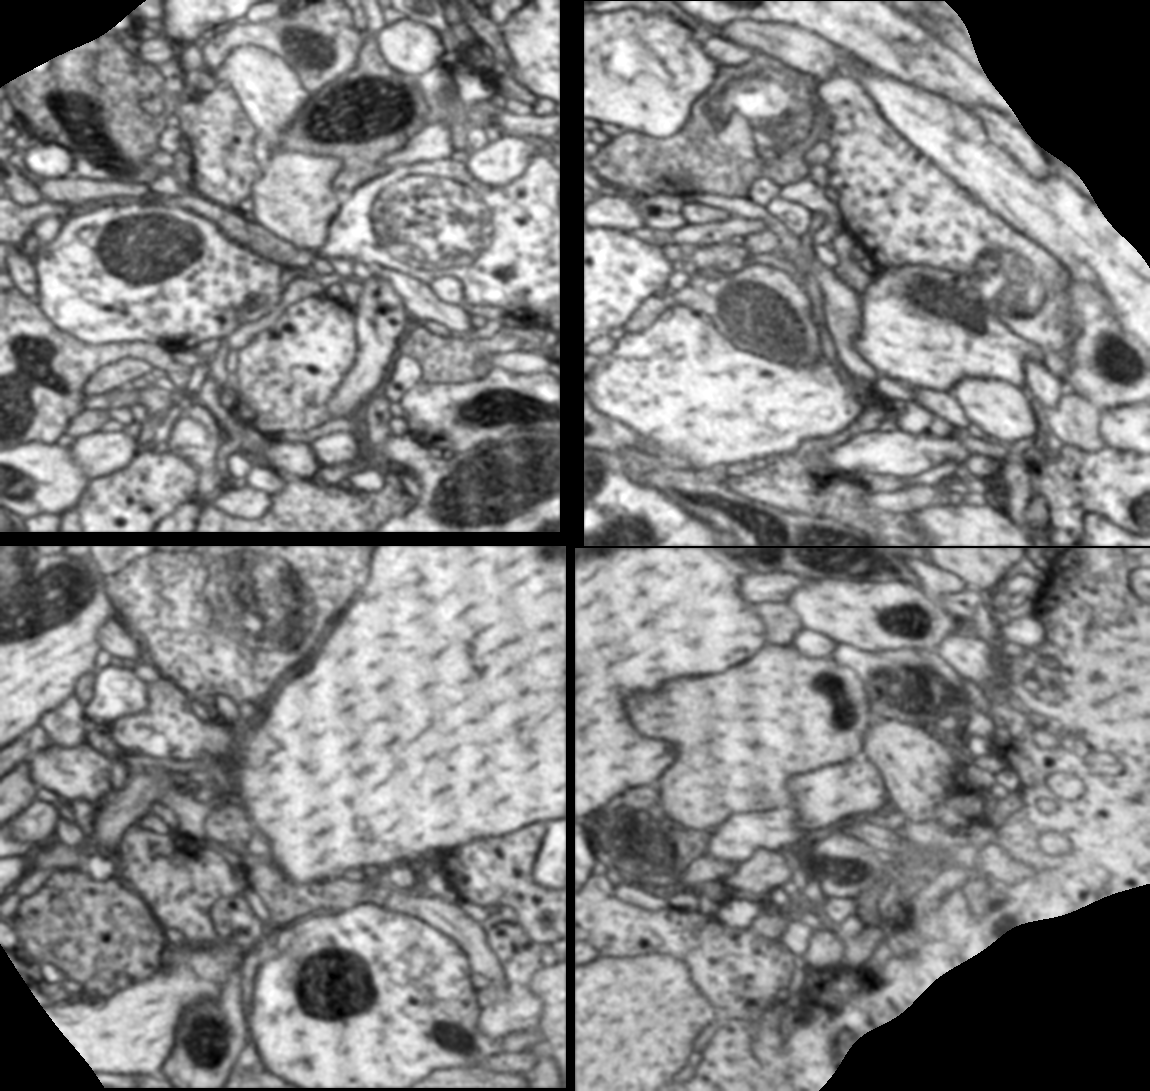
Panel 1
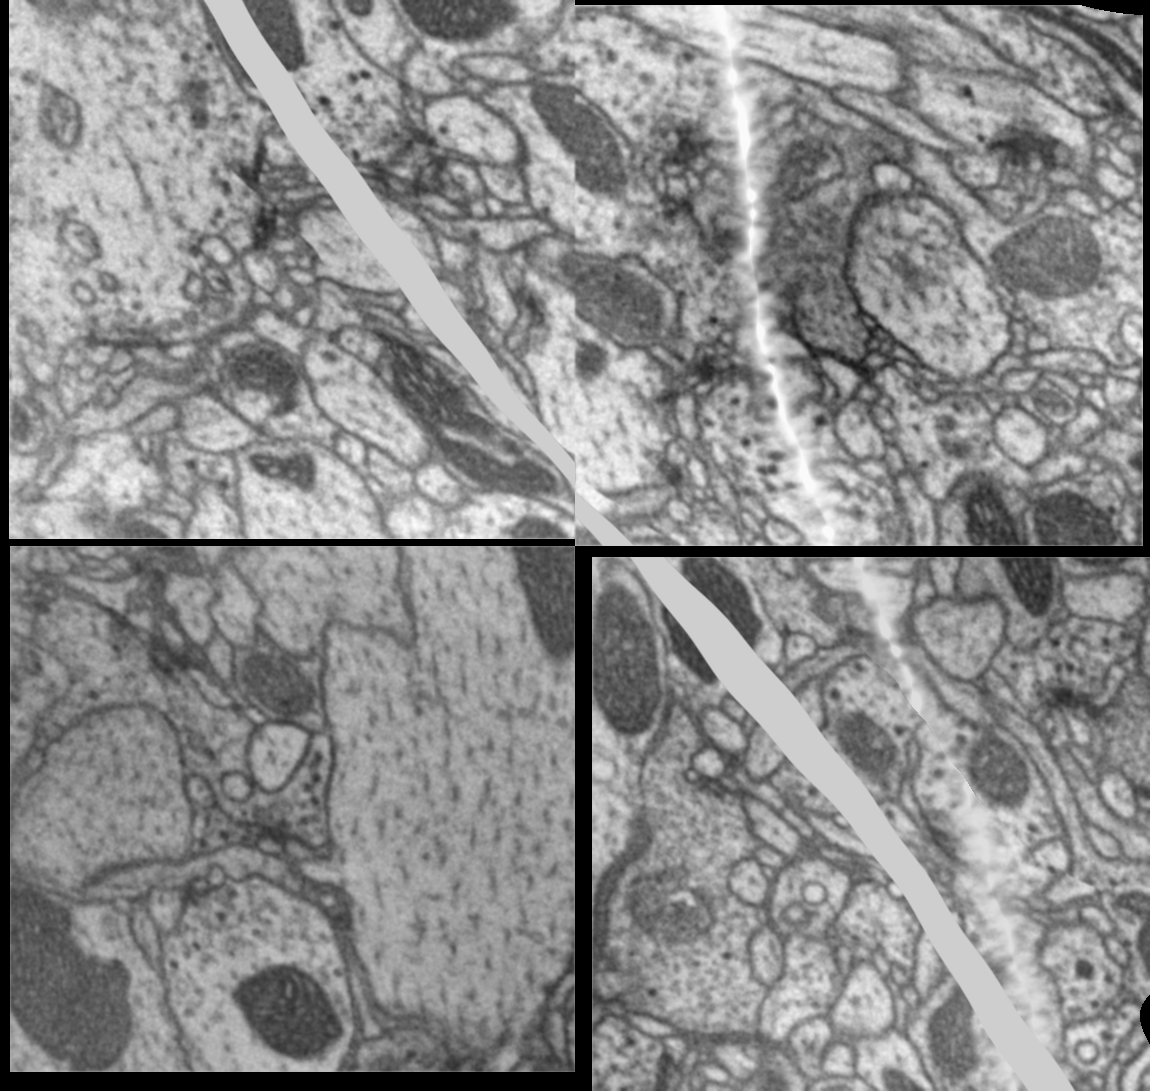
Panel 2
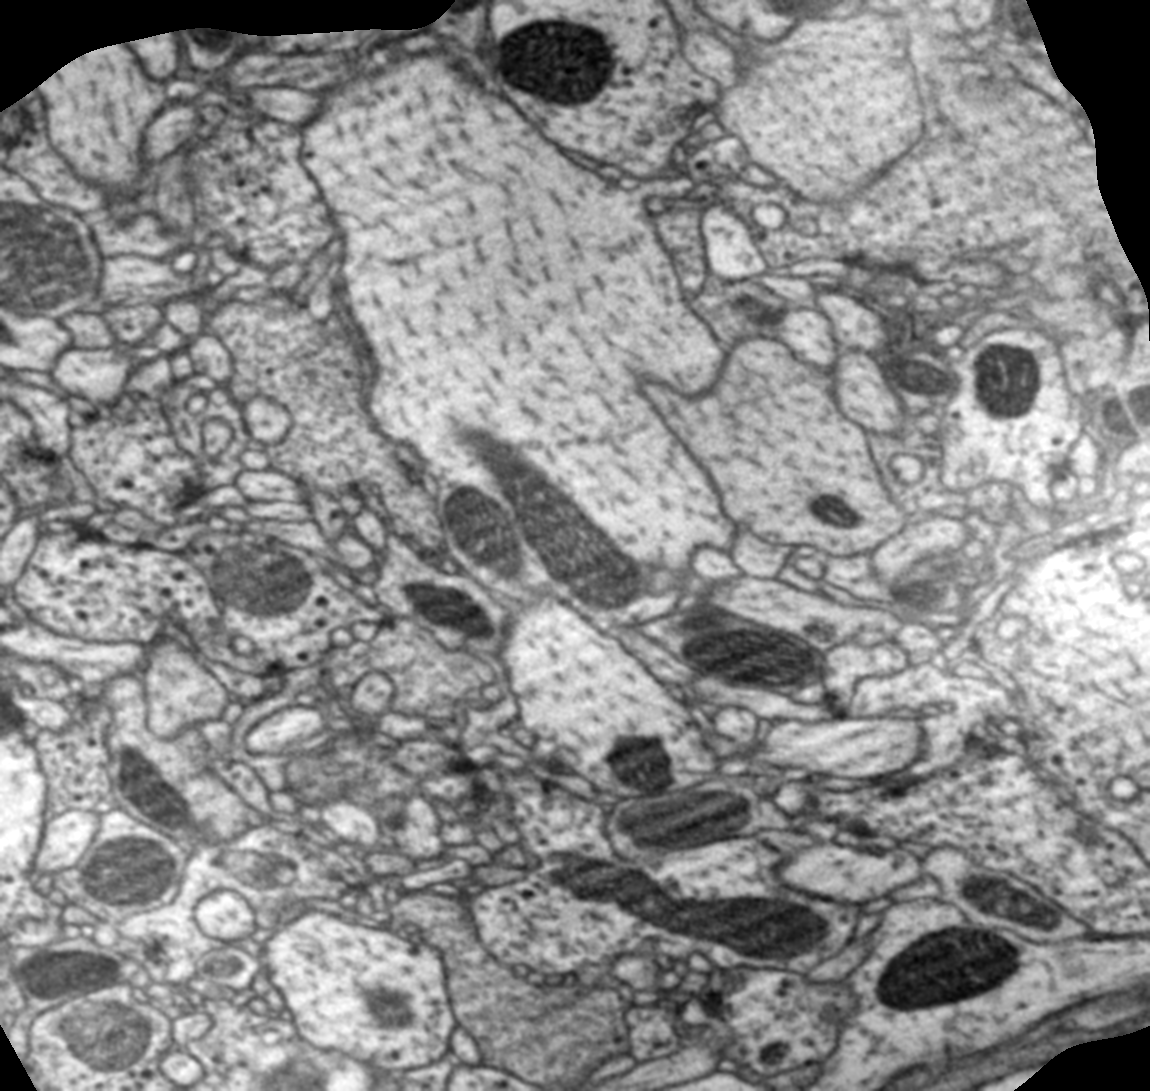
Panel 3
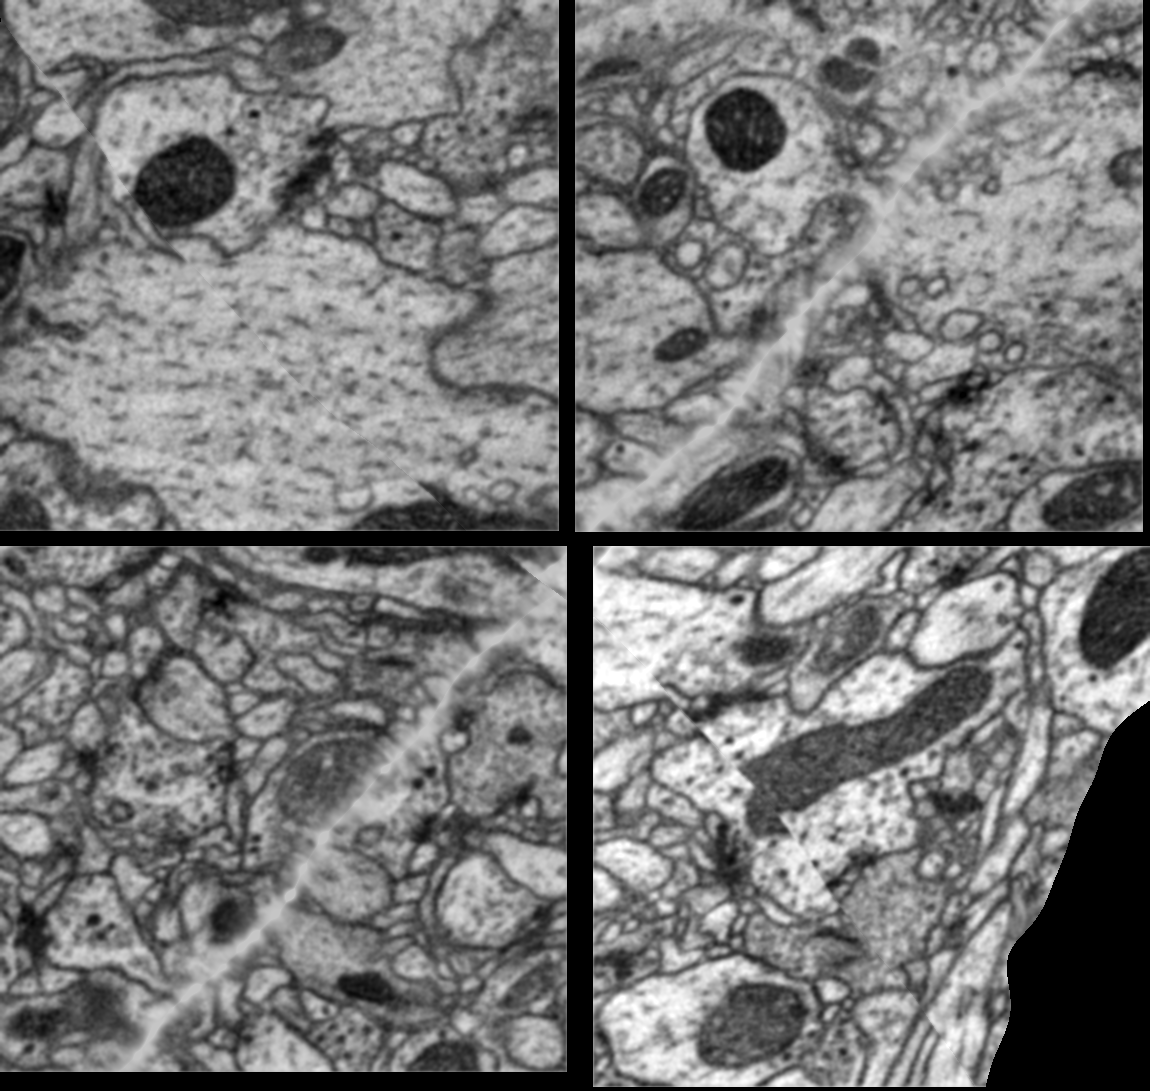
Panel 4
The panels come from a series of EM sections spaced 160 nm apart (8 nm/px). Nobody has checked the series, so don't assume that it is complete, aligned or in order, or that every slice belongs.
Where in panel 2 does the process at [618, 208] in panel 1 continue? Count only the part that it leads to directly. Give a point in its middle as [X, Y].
[795, 384]

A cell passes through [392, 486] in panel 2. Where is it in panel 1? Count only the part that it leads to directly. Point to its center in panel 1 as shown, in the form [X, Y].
[780, 624]

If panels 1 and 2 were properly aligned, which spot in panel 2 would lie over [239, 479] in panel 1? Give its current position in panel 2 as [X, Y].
[763, 862]

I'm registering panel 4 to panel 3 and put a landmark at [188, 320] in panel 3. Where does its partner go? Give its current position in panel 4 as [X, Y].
[114, 634]

